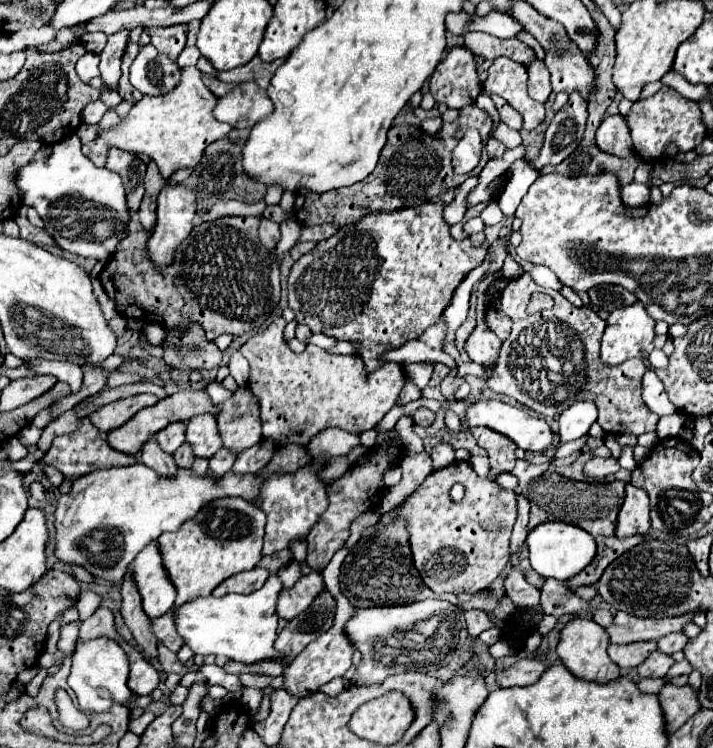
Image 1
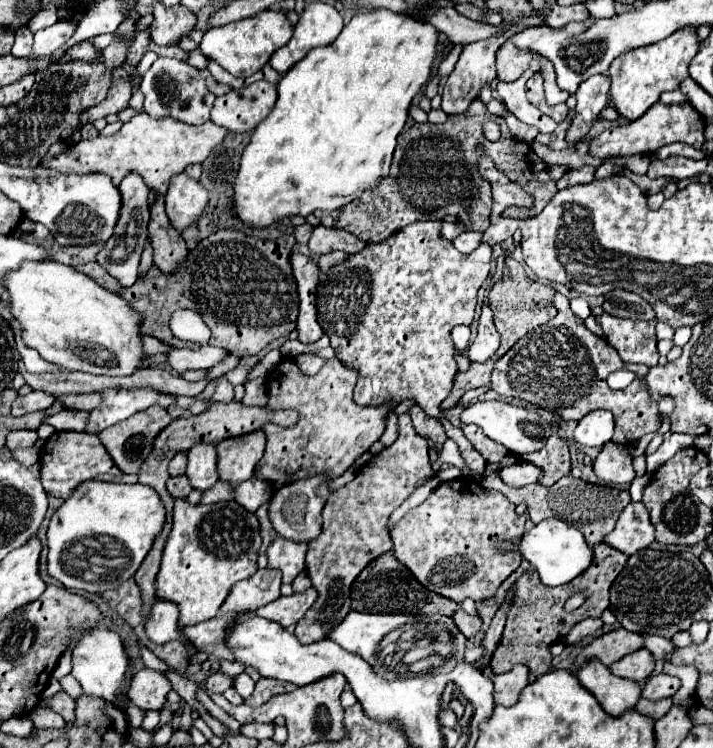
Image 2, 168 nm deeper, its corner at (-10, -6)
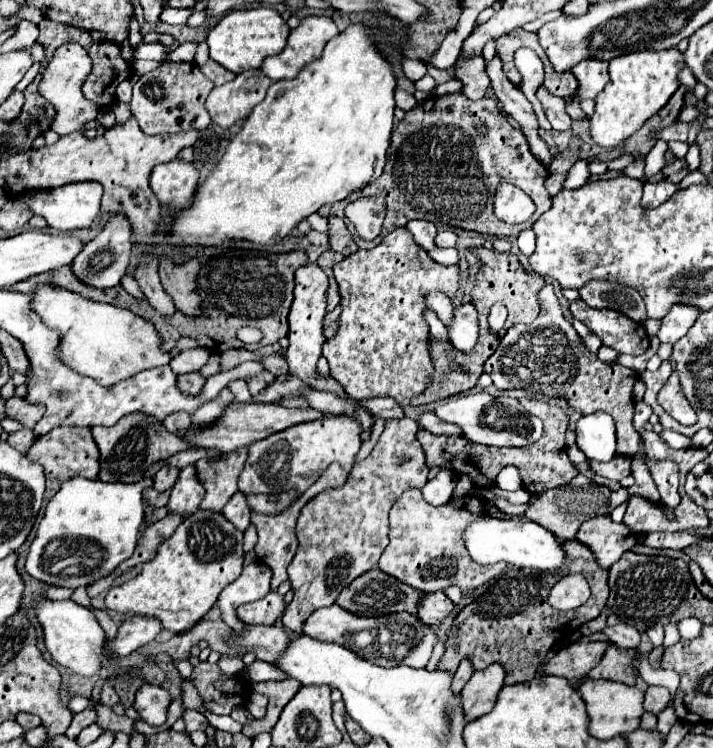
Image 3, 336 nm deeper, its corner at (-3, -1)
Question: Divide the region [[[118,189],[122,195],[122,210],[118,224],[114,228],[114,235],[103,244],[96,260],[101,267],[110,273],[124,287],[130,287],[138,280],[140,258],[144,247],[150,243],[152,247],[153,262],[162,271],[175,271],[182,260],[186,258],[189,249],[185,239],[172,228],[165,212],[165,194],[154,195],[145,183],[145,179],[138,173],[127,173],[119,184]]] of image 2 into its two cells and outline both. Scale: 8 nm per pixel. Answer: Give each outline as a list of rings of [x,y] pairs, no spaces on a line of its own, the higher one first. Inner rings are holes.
[[[127,173],[119,184],[118,189],[122,195],[122,210],[118,224],[114,228],[114,235],[103,244],[96,260],[101,267],[110,273],[124,287],[130,287],[138,280],[140,258],[148,239],[148,222],[151,217],[151,202],[153,193],[145,183],[145,179],[138,173]]]
[[[165,194],[152,197],[148,239],[152,247],[153,262],[162,271],[175,271],[186,258],[189,249],[185,239],[172,228],[165,212]]]

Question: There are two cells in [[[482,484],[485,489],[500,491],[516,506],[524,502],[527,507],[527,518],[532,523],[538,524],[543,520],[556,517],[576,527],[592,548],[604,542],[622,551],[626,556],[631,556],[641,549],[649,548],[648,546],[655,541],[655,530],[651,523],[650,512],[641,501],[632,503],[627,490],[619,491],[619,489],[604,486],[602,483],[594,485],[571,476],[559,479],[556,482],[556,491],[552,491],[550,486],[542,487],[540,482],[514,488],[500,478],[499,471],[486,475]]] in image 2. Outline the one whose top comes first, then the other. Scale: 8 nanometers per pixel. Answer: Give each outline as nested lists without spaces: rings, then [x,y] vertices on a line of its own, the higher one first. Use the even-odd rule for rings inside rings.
[[[494,471],[483,478],[482,484],[485,489],[495,489],[500,491],[506,498],[518,506],[525,503],[527,507],[527,518],[532,523],[538,524],[551,517],[562,519],[566,523],[576,527],[582,532],[590,547],[594,548],[598,543],[603,543],[606,535],[614,531],[616,522],[620,518],[622,511],[631,503],[630,493],[627,490],[613,489],[601,484],[593,484],[566,476],[556,482],[556,491],[552,491],[550,486],[542,487],[540,482],[514,488],[500,478],[499,471]]]
[[[641,501],[630,503],[620,514],[614,531],[603,539],[614,549],[626,556],[634,555],[641,549],[649,548],[655,541],[655,530],[650,519],[650,512]]]

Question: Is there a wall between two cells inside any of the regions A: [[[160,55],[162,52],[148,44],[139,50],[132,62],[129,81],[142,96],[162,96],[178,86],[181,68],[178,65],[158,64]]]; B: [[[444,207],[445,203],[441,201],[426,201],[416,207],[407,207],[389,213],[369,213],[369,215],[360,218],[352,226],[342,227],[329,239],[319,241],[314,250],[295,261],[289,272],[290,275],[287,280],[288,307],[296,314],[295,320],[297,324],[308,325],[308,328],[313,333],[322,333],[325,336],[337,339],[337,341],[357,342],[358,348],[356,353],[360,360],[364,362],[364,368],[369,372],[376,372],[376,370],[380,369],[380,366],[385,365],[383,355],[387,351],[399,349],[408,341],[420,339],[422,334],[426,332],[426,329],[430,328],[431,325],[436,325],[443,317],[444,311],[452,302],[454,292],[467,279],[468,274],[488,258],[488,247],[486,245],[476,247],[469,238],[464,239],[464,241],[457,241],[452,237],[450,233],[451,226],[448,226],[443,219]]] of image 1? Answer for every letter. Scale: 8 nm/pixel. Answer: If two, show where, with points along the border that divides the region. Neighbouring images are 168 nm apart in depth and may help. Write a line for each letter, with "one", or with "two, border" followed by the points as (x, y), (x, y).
A: one
B: one

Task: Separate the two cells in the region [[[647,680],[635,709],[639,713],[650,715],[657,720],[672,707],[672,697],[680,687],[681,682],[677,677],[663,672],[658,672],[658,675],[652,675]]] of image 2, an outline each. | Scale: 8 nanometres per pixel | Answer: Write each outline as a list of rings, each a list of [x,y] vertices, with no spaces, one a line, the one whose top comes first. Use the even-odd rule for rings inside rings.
[[[658,672],[658,675],[652,675],[647,680],[641,696],[648,700],[672,698],[681,685],[680,679],[663,672]]]
[[[641,696],[639,697],[635,709],[638,710],[639,713],[650,715],[650,717],[654,717],[654,719],[657,720],[660,719],[660,717],[663,717],[663,715],[670,710],[672,705],[673,700],[670,697],[665,697],[658,700],[648,700]]]

